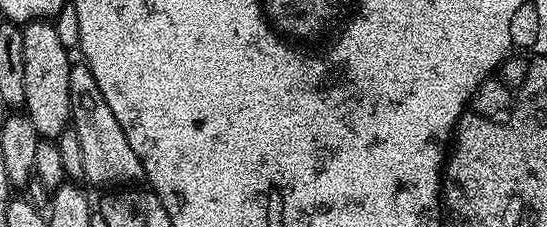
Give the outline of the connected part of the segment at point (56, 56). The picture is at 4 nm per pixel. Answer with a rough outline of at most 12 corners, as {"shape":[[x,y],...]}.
{"shape":[[48,19],[23,28],[23,111],[70,127],[71,59]]}

